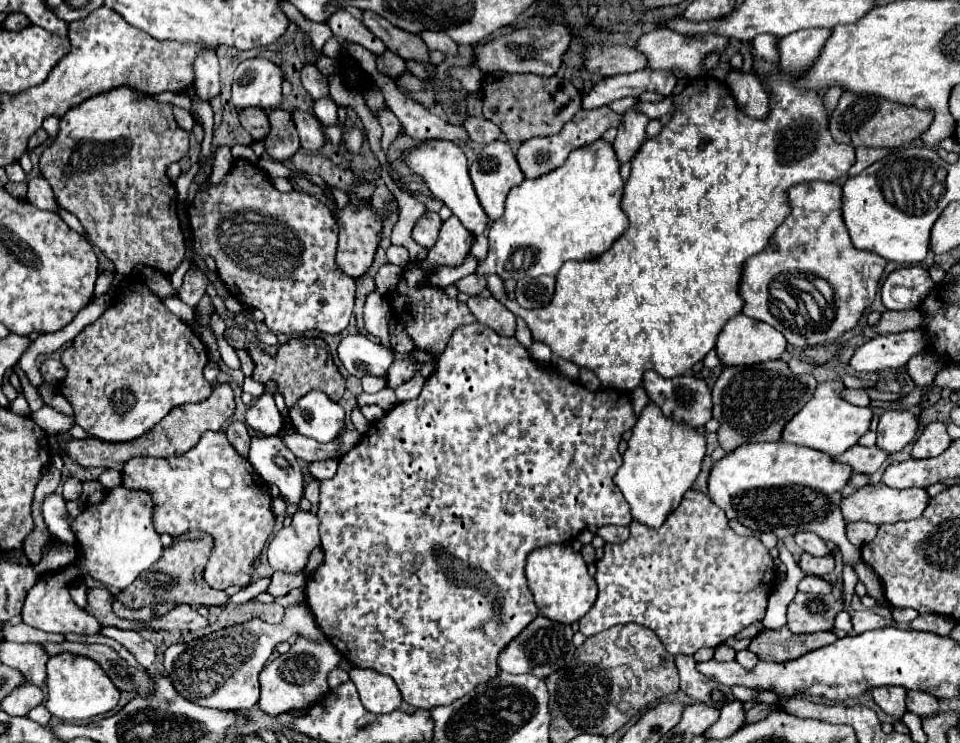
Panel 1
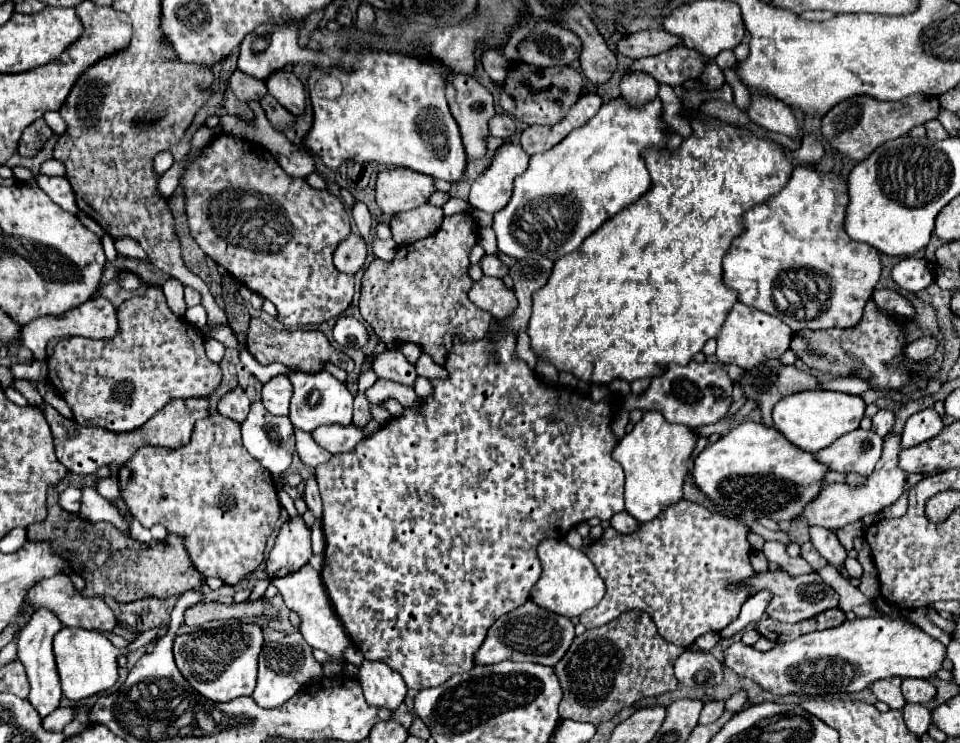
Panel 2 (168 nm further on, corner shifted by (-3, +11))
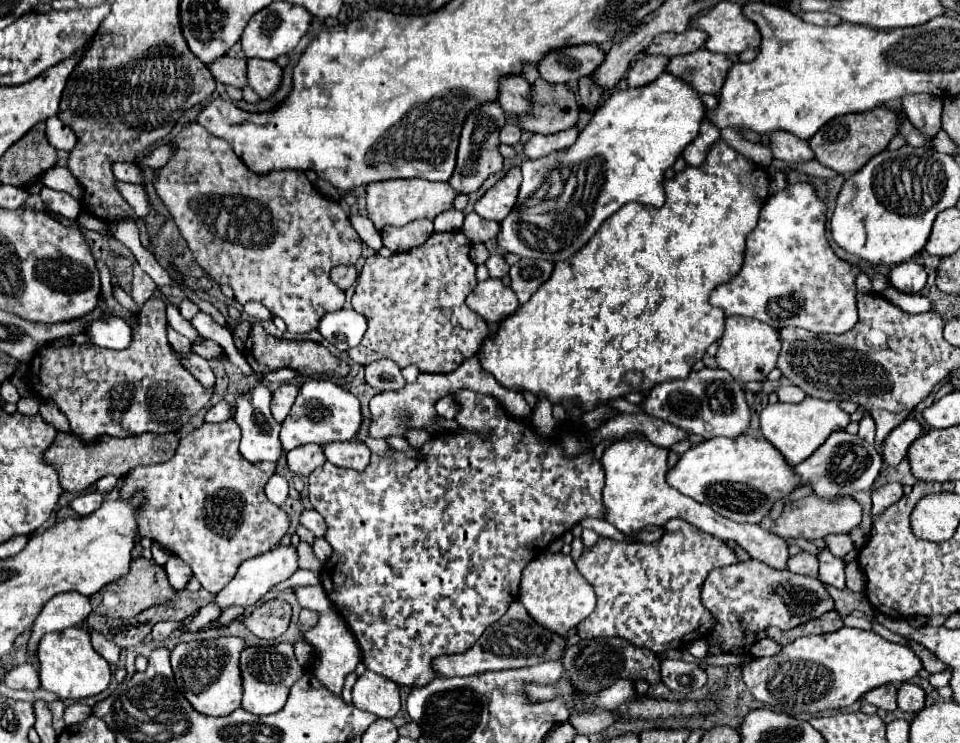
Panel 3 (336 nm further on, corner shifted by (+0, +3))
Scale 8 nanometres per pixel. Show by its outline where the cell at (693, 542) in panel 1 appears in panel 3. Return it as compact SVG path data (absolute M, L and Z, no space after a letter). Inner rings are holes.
M669 519L663 527L663 537L655 543L623 543L609 537L601 537L593 547L585 549L577 561L579 573L593 585L597 593L595 611L577 625L577 635L581 639L597 637L623 637L637 647L647 647L655 653L665 653L671 649L687 647L693 639L699 639L701 627L705 635L711 633L717 619L701 603L701 585L713 569L735 565L735 551L721 539L703 533L683 519Z

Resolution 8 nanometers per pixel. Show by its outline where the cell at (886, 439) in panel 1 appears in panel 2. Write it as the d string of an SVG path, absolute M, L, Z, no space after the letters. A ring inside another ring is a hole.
M878 411L874 417L872 417L872 431L880 437L886 437L886 433L890 433L894 429L894 413L892 411Z

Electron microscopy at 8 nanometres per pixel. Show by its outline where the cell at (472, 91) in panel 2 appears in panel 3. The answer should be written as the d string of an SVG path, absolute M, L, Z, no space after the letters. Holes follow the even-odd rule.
M485 103L479 105L477 109L473 109L465 123L463 123L463 131L461 131L461 139L459 139L459 153L457 153L457 167L455 173L451 175L449 183L457 193L473 193L477 191L483 181L491 175L501 171L503 167L503 157L499 155L497 147L499 147L499 131L505 125L505 113L501 109L499 103Z

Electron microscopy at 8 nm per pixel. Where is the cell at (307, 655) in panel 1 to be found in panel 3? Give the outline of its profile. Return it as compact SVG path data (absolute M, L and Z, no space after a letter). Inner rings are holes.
M277 643L267 647L247 647L241 653L243 673L243 709L253 715L271 715L283 709L289 689L301 679L303 667L297 663L291 643Z

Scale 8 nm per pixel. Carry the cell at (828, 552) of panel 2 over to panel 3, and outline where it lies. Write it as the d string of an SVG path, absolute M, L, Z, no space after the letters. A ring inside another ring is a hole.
M825 547L825 549L819 549L817 553L817 559L819 559L819 579L823 583L829 583L837 589L845 589L845 563L843 559L831 555L831 551Z

